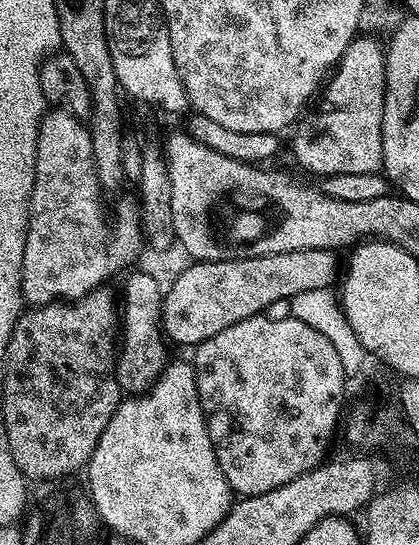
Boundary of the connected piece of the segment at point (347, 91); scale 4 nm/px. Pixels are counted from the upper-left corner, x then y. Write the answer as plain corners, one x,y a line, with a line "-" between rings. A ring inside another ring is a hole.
359,34
351,40
335,65
318,97
319,105
315,112
308,111
298,121
294,129
295,137
291,140
291,148
295,151
295,160
307,172
316,172
316,177
329,175
378,173
383,166
383,87
385,86
385,48
378,44
371,34

